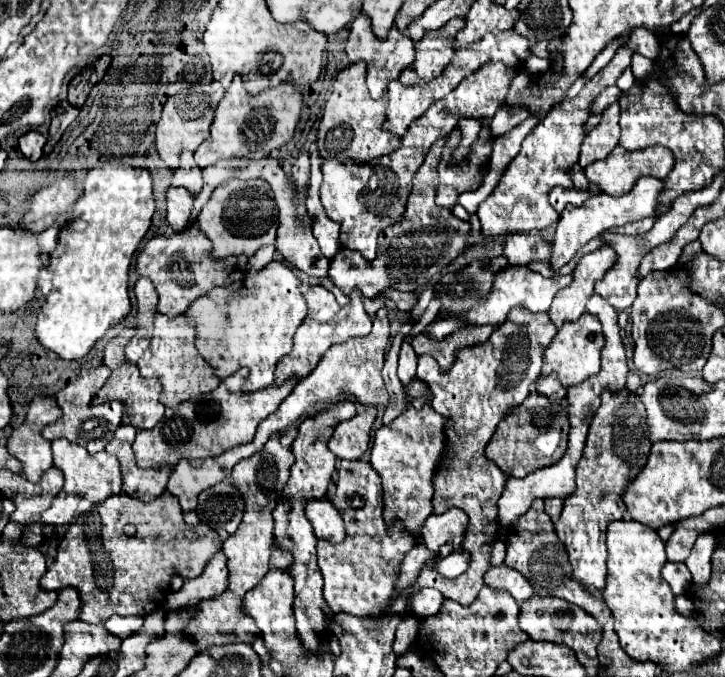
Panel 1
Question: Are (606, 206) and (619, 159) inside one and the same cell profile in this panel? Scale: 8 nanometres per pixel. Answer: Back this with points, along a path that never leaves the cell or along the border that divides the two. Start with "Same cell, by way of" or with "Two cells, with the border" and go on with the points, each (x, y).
Two cells, with the border (601, 192), (607, 193), (612, 197), (622, 196), (629, 193), (629, 190), (632, 190), (634, 185), (643, 176), (652, 176), (665, 181)

